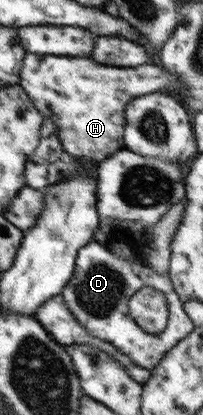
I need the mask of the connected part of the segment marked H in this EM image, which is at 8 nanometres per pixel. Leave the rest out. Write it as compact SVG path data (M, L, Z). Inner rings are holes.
M25 53L23 66L20 70L20 84L28 93L29 98L44 116L56 124L57 136L64 151L80 159L88 159L100 163L109 158L115 151L125 148L123 131L125 124L125 109L135 97L171 90L183 92L185 85L175 75L164 68L153 64L144 64L126 69L126 67L104 67L90 59L78 57L60 57L60 55L38 55Z

